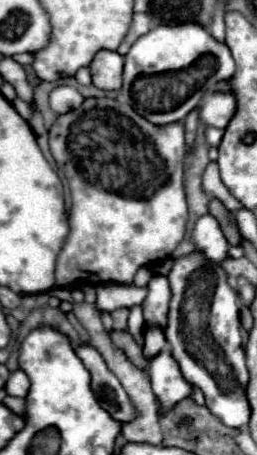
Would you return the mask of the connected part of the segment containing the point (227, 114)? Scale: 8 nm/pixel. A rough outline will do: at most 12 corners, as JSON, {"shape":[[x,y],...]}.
{"shape":[[209,92],[201,120],[225,128],[237,110],[233,94]]}

